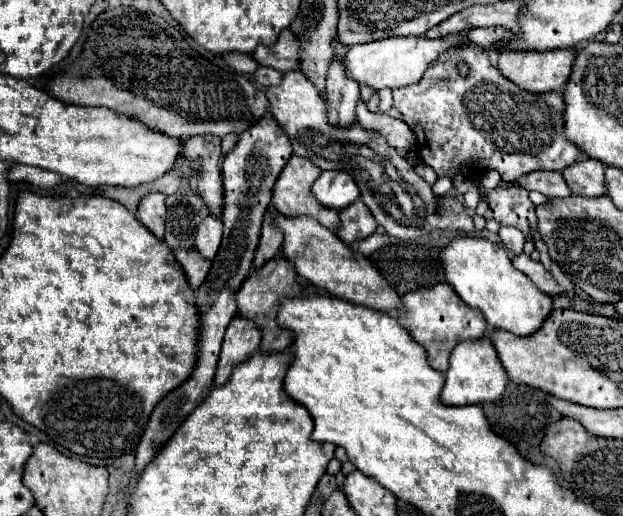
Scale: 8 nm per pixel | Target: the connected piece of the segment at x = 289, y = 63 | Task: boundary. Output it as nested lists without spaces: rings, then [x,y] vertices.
[[[286,28],[280,32],[278,40],[272,46],[258,46],[256,52],[252,54],[252,58],[260,64],[260,66],[270,66],[274,70],[280,72],[288,72],[288,70],[296,70],[298,68],[298,42],[296,36]]]

